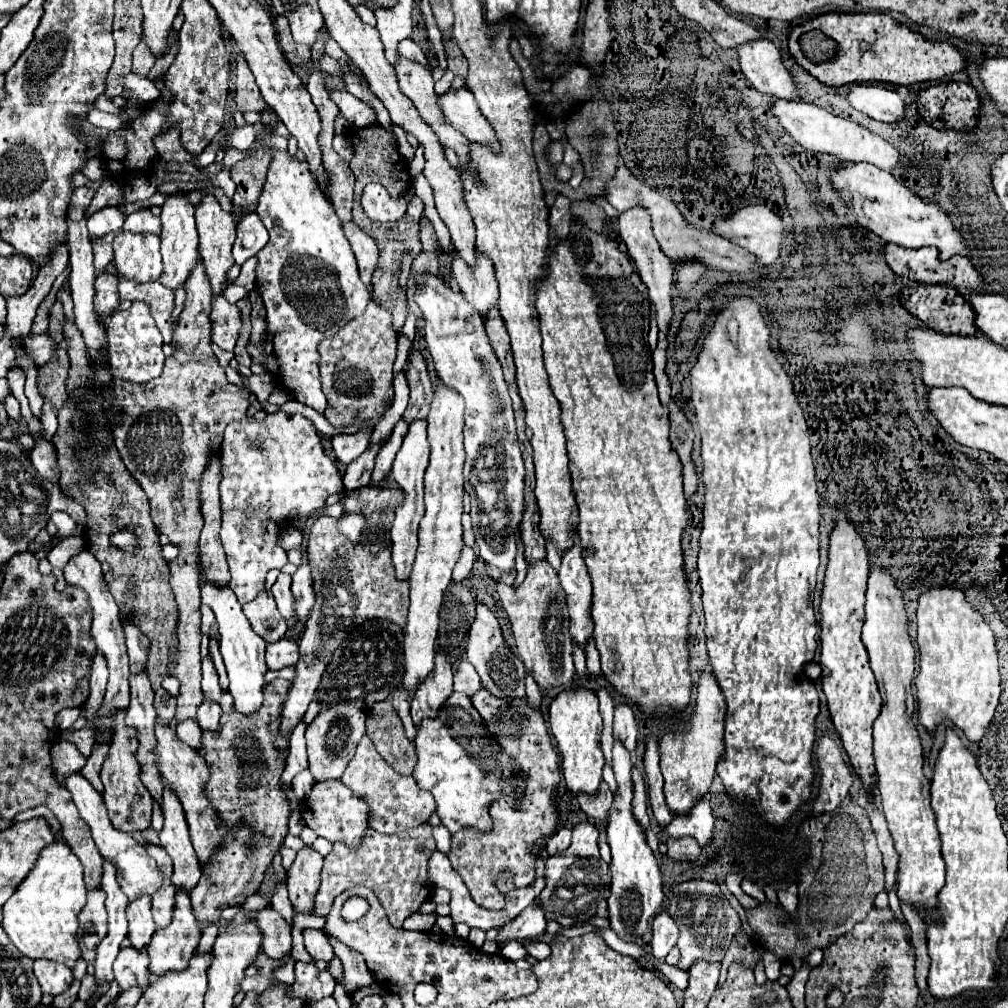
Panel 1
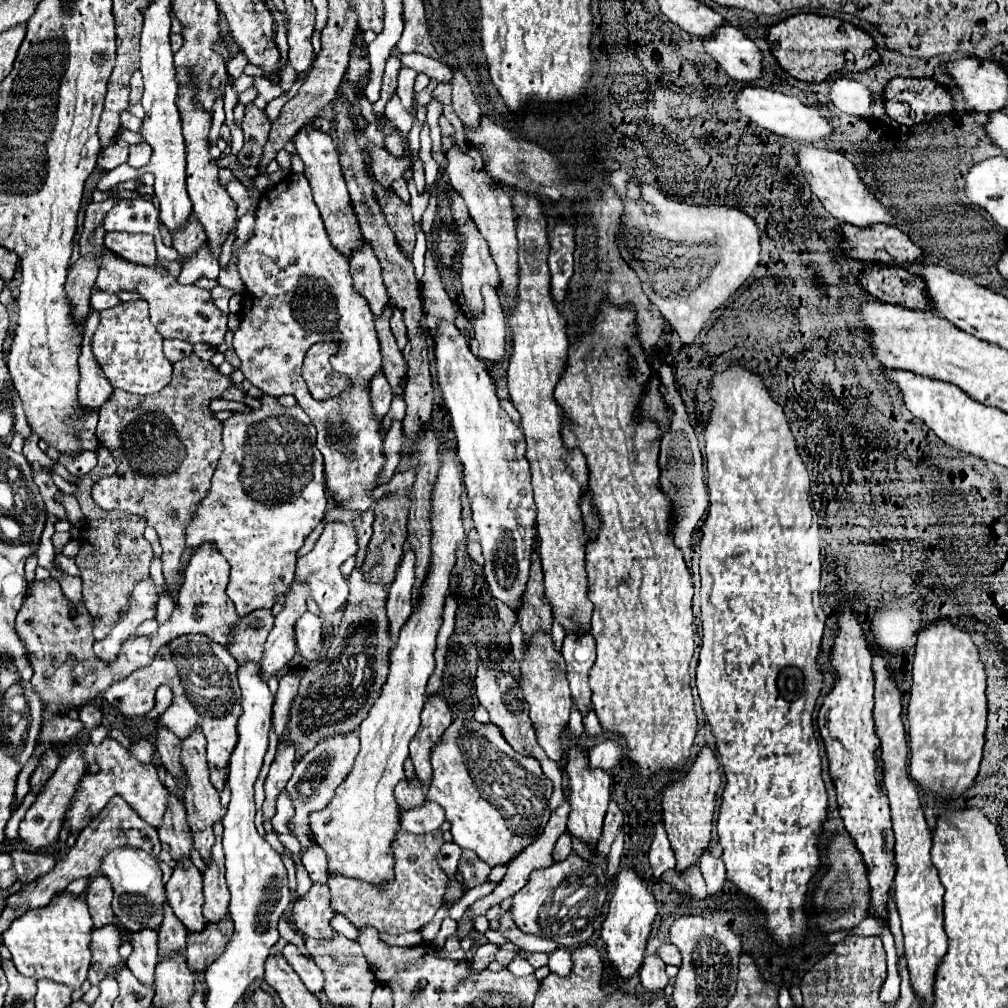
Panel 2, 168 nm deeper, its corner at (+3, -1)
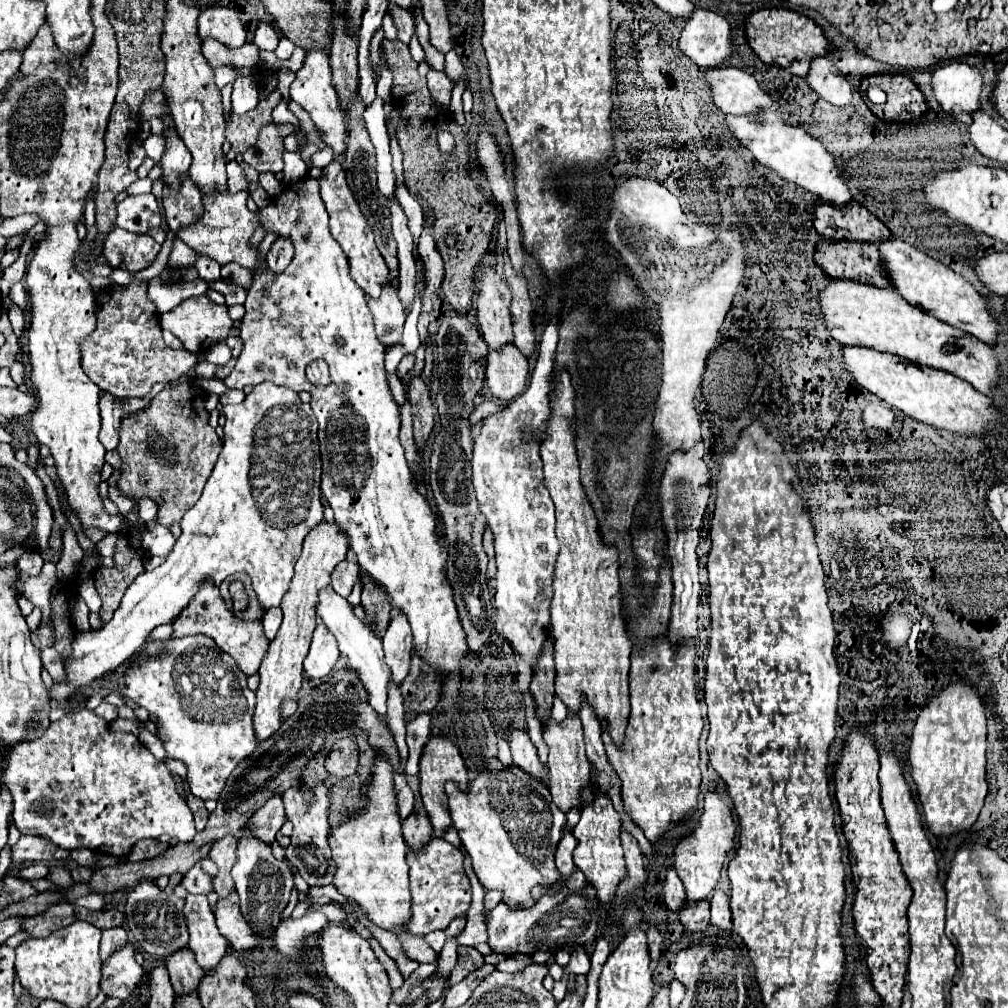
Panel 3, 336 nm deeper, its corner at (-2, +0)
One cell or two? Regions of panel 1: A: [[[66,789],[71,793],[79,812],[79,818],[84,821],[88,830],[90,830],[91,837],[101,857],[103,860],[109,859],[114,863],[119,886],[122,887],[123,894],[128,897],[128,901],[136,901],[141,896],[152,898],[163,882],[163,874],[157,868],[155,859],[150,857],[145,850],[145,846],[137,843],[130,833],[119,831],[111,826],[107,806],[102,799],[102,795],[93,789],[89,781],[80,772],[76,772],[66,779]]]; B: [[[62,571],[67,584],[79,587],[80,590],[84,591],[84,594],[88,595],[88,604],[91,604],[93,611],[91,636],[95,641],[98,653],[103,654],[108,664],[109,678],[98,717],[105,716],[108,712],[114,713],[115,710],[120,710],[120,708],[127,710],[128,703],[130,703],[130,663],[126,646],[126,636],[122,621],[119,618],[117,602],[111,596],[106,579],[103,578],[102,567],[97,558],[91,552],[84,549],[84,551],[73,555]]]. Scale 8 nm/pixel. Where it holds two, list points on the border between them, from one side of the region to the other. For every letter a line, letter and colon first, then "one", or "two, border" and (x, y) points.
A: one
B: one

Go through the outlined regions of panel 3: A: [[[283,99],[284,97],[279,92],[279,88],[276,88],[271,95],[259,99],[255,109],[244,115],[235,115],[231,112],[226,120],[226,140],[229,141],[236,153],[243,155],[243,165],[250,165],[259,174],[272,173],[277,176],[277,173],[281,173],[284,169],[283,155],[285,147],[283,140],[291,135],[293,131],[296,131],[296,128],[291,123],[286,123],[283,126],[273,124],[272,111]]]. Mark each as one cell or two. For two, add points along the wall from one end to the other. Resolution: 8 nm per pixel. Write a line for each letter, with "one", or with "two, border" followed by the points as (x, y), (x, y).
A: two, border (272, 124), (266, 125), (257, 135), (256, 143), (242, 154)

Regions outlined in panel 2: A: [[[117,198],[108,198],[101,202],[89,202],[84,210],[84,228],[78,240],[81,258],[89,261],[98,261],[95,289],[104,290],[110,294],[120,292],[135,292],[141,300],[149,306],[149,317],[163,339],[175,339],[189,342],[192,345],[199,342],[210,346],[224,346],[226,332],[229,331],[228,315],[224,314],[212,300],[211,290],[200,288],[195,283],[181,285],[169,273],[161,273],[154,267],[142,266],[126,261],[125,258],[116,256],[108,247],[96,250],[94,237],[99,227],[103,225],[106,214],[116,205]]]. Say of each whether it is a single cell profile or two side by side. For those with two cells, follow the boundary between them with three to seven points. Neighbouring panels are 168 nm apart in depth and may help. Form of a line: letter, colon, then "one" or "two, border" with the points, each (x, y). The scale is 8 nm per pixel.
A: one

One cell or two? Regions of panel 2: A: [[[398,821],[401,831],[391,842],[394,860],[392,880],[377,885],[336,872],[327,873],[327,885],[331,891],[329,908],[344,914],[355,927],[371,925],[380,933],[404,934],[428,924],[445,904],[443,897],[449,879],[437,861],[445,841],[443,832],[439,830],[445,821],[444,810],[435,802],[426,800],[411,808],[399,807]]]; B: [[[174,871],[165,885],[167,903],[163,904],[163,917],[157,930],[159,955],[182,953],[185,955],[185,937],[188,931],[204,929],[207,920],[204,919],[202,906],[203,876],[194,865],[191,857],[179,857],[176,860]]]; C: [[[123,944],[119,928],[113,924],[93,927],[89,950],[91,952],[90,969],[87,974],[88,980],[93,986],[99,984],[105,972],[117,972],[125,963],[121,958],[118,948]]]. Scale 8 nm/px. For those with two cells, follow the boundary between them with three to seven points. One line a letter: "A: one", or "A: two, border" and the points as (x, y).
A: two, border (438, 830), (436, 829), (428, 833), (401, 831)
B: two, border (167, 902), (173, 914), (187, 931)
C: one

